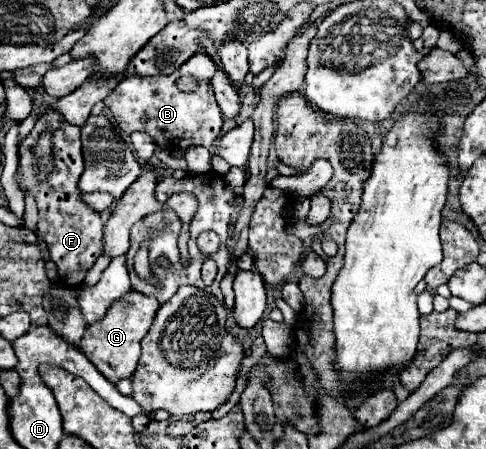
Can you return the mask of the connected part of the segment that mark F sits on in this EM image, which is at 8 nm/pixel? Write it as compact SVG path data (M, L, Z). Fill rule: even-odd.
M55 112L57 170L55 170L55 176L47 176L45 180L37 178L39 168L37 168L37 162L33 160L33 144L45 132L45 128L49 128L49 122L47 122L47 126L35 126L35 130L21 142L17 182L21 184L21 188L27 188L37 200L39 222L37 222L35 234L47 244L49 256L57 264L59 278L67 286L77 288L77 286L83 284L85 274L91 270L91 266L95 264L95 260L103 252L103 220L101 220L99 212L91 210L87 204L83 204L83 208L79 206L77 182L79 182L79 176L85 168L83 166L83 154L81 154L81 138L79 138L81 130L73 124L67 124L59 112Z

